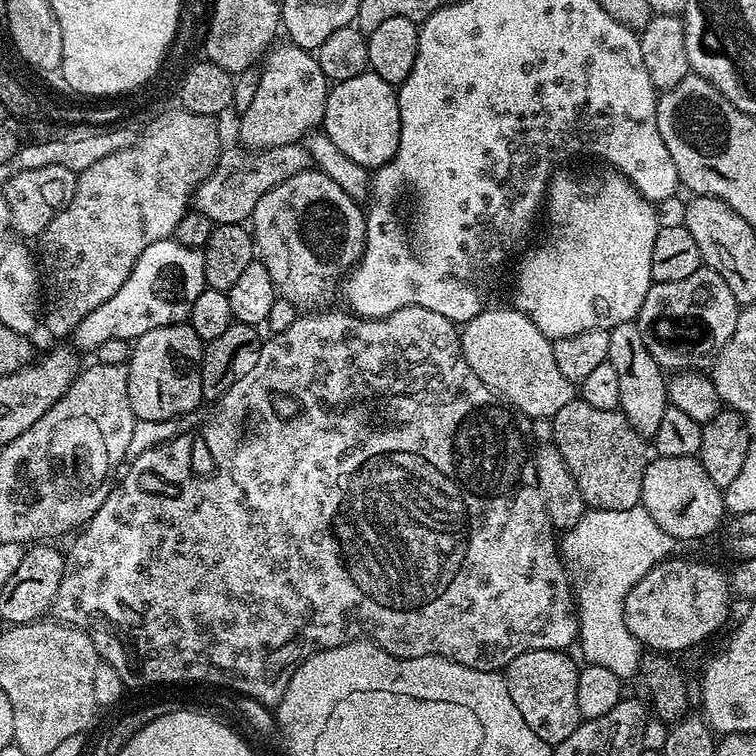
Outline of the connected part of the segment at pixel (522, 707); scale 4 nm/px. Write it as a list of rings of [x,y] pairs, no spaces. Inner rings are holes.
[[[530,650],[518,654],[502,672],[510,698],[514,698],[514,706],[518,706],[518,714],[522,714],[526,726],[550,746],[566,742],[582,719],[578,710],[580,668],[568,655],[564,650]]]

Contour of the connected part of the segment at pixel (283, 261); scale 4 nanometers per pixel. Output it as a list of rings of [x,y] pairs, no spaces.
[[[309,170],[294,174],[292,178],[286,178],[286,182],[282,182],[278,186],[274,186],[274,190],[270,190],[266,194],[262,194],[262,198],[254,206],[252,218],[250,221],[250,231],[253,241],[256,245],[258,259],[266,266],[266,270],[270,270],[270,278],[276,283],[277,289],[287,299],[295,300],[297,305],[304,306],[311,300],[316,300],[320,296],[320,288],[327,286],[331,280],[339,281],[349,270],[355,268],[357,260],[364,255],[364,246],[366,243],[366,233],[364,230],[365,213],[362,211],[361,205],[357,201],[350,198],[350,194],[346,194],[346,190],[342,190],[342,186],[338,186],[338,182],[334,182],[326,175],[325,172],[319,170]]]

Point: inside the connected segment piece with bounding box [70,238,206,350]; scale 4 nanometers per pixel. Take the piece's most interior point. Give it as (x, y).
(161, 289)

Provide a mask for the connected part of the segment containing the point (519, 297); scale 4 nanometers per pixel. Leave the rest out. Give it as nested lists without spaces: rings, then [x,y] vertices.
[[[604,170],[601,176],[560,176],[553,175],[552,180],[548,183],[548,194],[546,197],[546,216],[548,212],[548,225],[544,228],[544,237],[540,240],[540,245],[529,254],[524,260],[524,265],[520,268],[520,277],[516,280],[516,301],[515,307],[523,312],[525,316],[529,316],[534,322],[534,326],[538,326],[538,330],[542,330],[542,334],[546,334],[548,339],[553,341],[558,338],[566,338],[570,334],[582,334],[582,330],[594,330],[595,328],[612,329],[619,324],[626,324],[635,321],[640,314],[640,307],[646,298],[646,294],[650,290],[650,286],[654,282],[650,274],[650,250],[654,250],[654,238],[658,221],[656,221],[656,212],[651,203],[645,200],[636,187],[620,175],[615,170]]]

